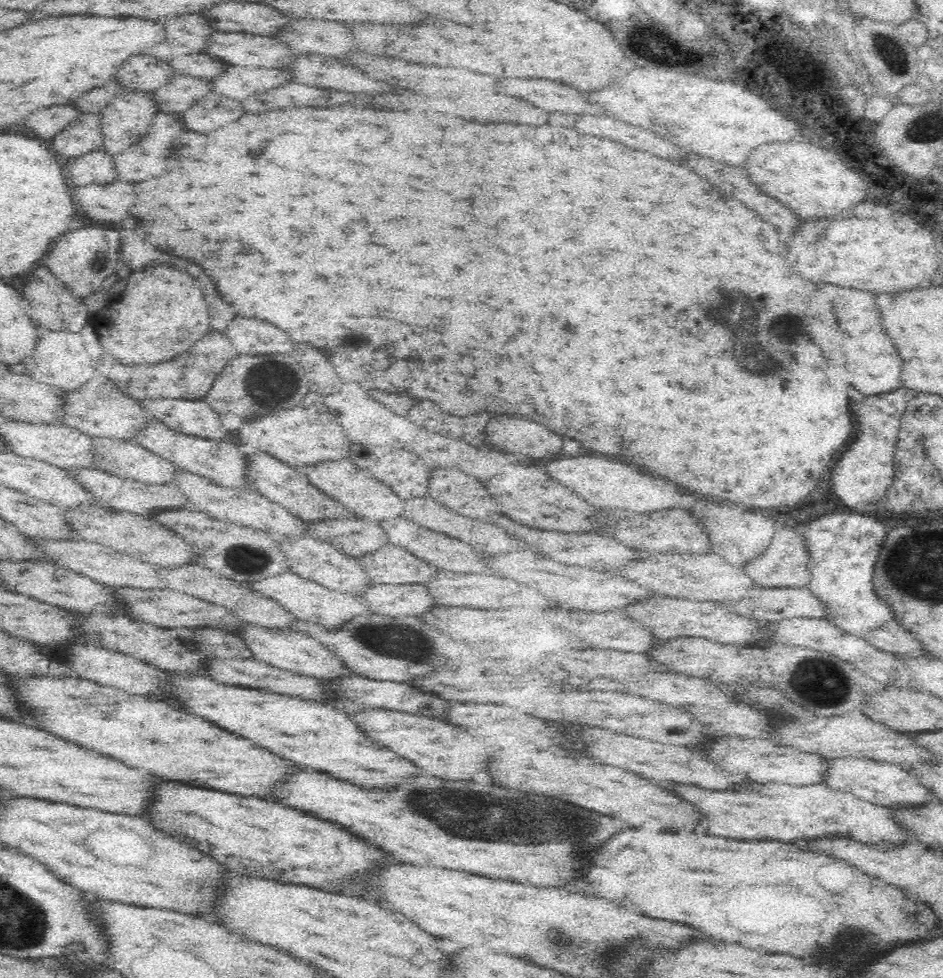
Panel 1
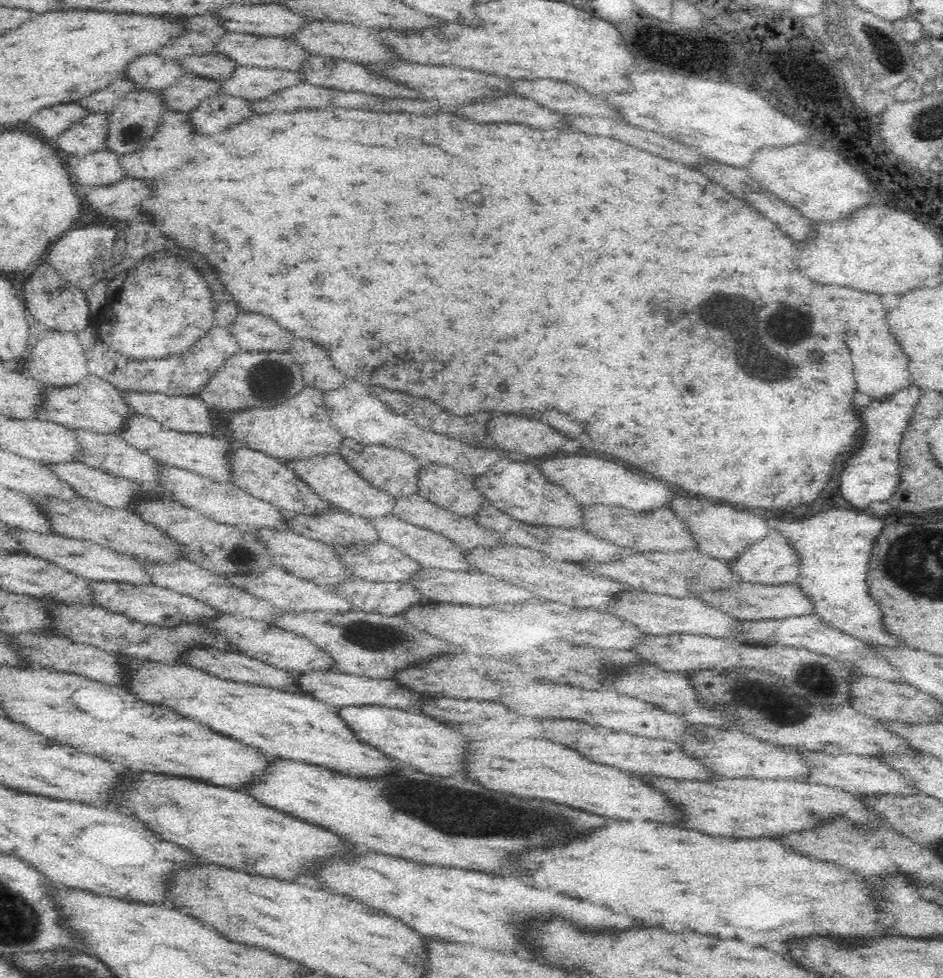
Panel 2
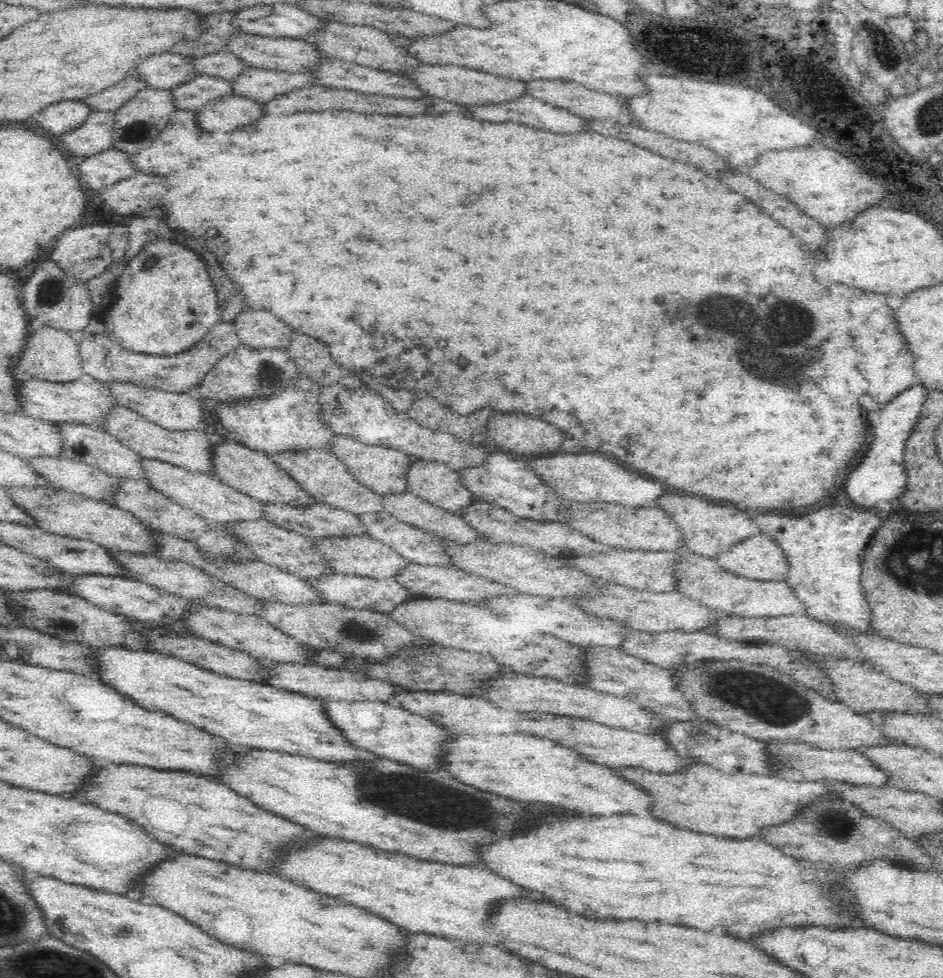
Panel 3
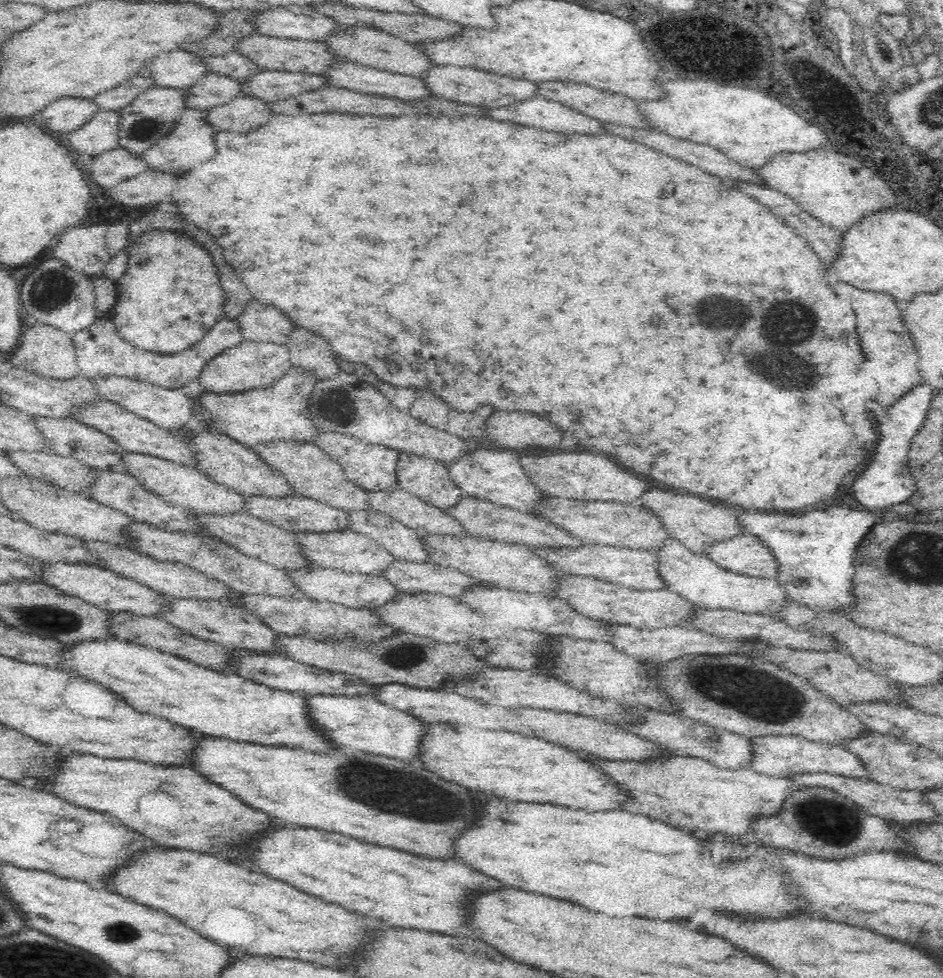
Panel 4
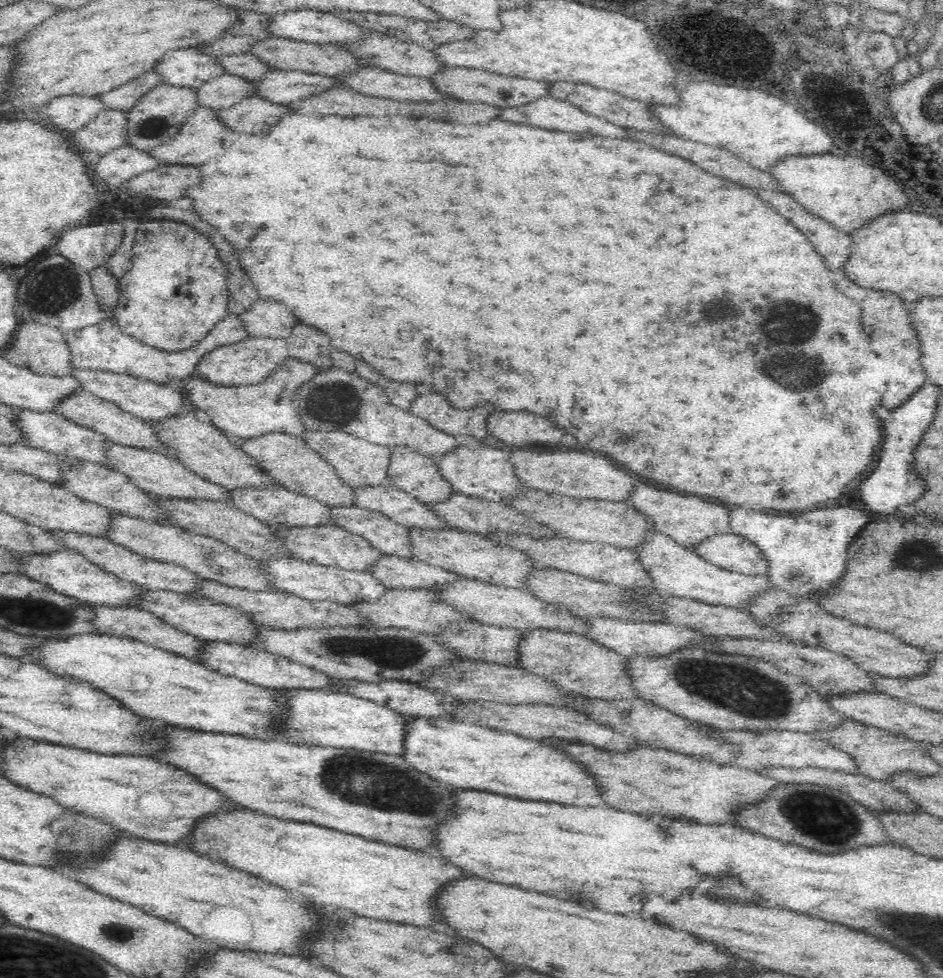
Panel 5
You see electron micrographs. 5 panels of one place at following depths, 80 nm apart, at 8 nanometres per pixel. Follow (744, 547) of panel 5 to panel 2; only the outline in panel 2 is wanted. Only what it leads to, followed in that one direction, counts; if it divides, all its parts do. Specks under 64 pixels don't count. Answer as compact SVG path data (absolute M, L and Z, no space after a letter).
M780 531L771 532L761 543L754 544L748 552L744 552L738 560L728 563L734 571L738 571L742 580L748 583L778 585L796 585L802 578L802 557L792 541L786 539Z

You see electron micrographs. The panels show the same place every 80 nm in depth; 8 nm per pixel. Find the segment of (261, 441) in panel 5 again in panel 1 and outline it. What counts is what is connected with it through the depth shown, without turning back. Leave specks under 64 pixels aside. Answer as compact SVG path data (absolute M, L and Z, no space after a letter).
M350 458L328 460L301 470L304 470L304 474L308 475L314 486L329 494L331 498L349 506L358 516L378 521L402 516L405 501L397 496L384 481L372 475L368 469L358 467Z

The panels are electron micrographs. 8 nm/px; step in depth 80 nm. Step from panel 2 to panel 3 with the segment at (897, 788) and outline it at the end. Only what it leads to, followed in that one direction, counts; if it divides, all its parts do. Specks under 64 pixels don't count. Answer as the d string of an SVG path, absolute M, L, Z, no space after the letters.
M766 741L768 751L774 763L790 763L792 770L776 772L776 776L798 782L842 782L849 786L865 786L866 788L886 788L890 783L890 771L874 764L870 757L854 750L822 750L807 744L795 742Z

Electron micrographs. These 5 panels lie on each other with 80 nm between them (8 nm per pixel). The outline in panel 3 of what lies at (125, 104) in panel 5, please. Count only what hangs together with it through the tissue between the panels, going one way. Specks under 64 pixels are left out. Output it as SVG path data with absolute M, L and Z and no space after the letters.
M124 78L118 84L102 90L102 92L98 92L94 96L84 98L84 102L86 102L86 106L90 106L90 110L108 110L108 112L114 112L129 98L132 98L134 92L138 92L142 88L144 88L144 84L138 82L138 78Z

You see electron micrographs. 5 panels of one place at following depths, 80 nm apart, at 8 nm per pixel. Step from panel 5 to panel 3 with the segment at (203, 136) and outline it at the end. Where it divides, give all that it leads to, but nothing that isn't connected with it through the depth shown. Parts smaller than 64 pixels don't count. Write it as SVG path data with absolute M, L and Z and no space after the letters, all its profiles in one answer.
M177 109L171 112L166 128L162 130L162 134L152 140L152 144L148 148L144 148L142 152L130 156L130 164L144 174L152 174L152 176L164 176L172 170L182 170L188 168L192 164L192 160L196 160L198 156L206 156L206 148L200 144L200 136L202 132L196 126L196 115L194 111L184 112Z

